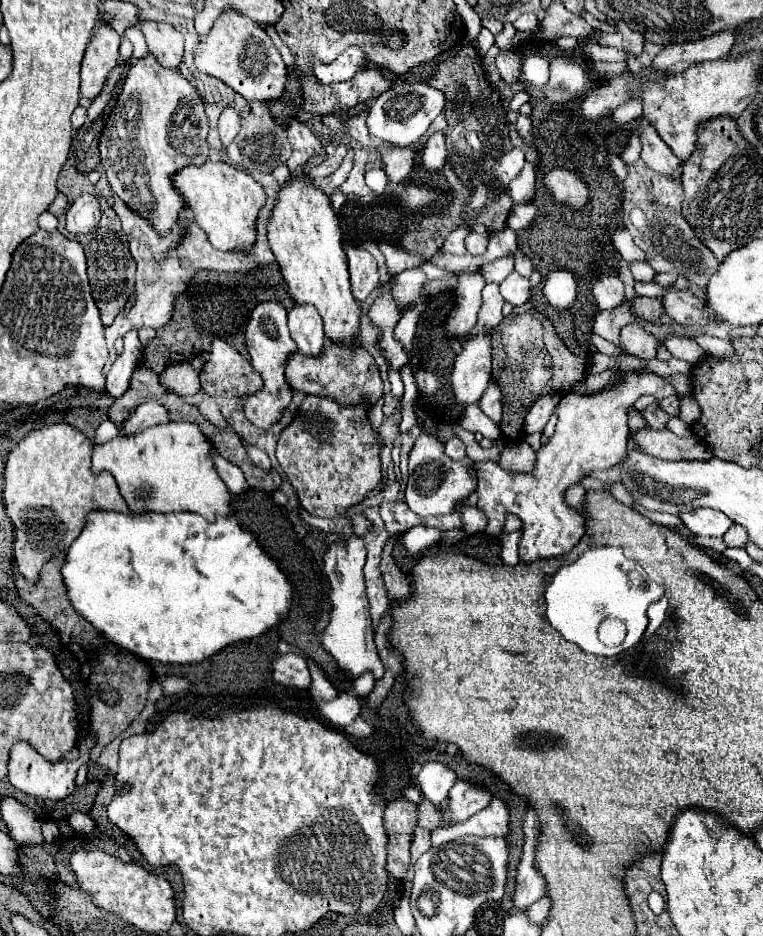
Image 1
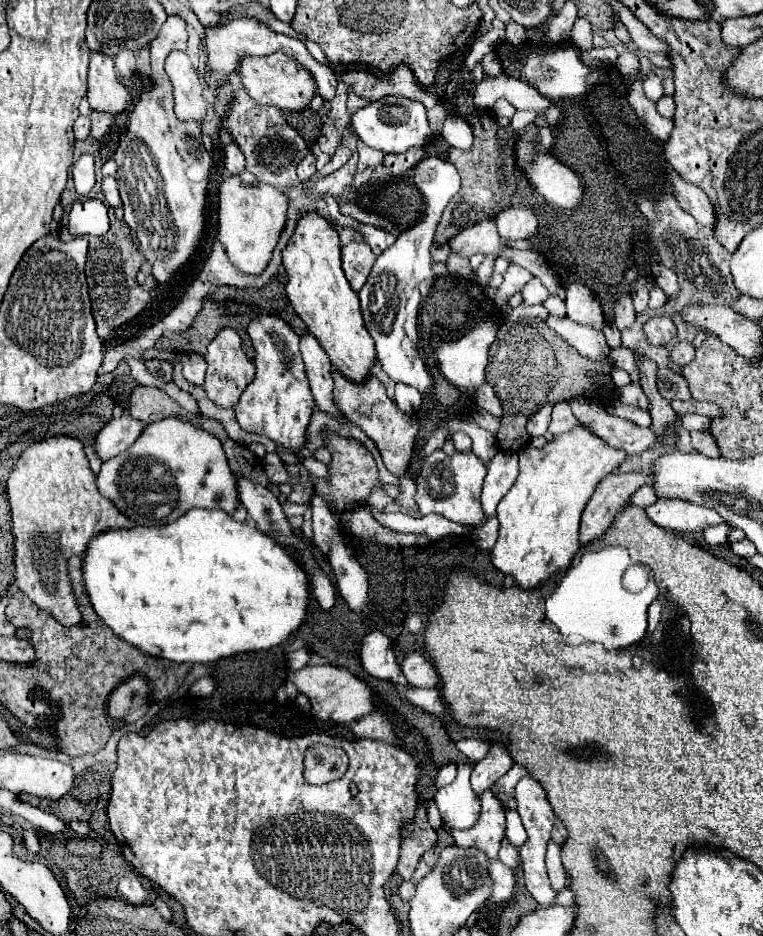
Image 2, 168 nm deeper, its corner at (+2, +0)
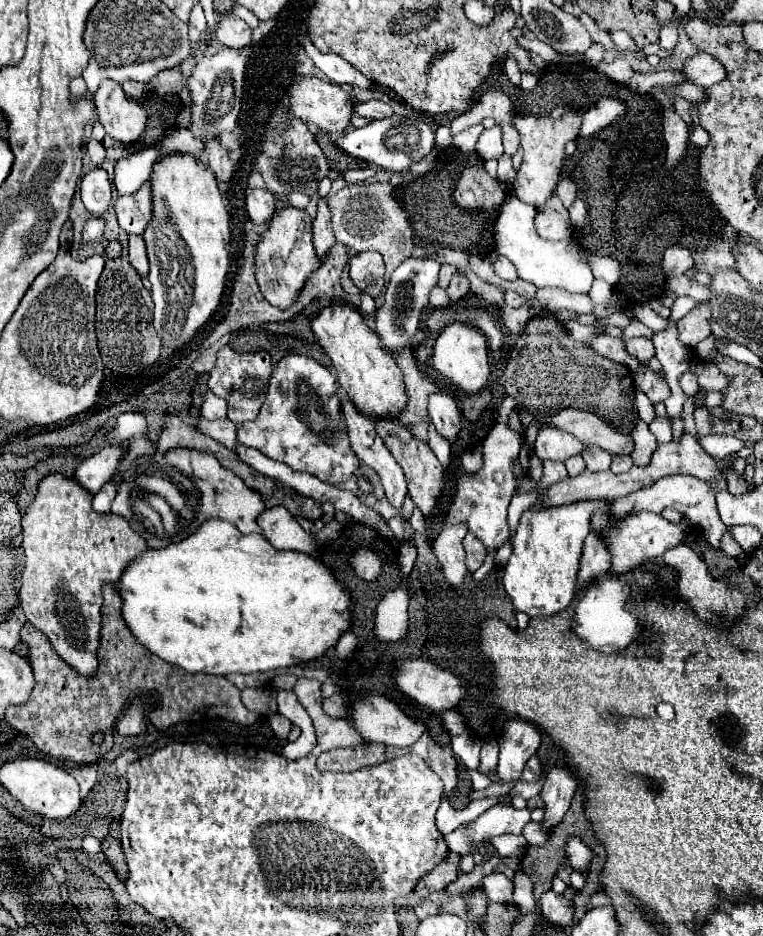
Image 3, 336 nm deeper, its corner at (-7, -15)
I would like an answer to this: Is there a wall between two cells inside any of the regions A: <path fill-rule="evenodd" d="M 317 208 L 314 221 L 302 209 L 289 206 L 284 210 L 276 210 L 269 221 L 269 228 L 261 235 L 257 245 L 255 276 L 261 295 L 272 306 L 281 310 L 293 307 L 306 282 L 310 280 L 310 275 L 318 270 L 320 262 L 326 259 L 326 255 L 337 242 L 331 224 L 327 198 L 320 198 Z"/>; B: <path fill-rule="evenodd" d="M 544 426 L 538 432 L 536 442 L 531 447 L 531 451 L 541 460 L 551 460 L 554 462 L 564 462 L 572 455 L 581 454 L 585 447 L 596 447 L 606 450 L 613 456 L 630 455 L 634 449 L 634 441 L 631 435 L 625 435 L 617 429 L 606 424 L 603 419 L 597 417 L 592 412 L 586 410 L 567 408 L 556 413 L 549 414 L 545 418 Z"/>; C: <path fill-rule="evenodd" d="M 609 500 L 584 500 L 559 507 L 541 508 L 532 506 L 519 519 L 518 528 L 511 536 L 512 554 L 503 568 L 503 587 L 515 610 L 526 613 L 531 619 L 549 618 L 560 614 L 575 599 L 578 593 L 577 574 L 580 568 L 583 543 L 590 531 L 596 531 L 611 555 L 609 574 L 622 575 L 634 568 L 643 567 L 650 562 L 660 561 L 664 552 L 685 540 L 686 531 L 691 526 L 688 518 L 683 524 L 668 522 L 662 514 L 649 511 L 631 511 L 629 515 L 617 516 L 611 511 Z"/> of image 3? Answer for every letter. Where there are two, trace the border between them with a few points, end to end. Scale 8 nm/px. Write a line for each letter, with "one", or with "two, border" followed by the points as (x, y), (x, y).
A: two, border (313, 221), (310, 225), (312, 229), (312, 244), (315, 254), (321, 261)
B: two, border (547, 426), (556, 426), (573, 434), (585, 446)
C: two, border (607, 500), (590, 517), (591, 529)

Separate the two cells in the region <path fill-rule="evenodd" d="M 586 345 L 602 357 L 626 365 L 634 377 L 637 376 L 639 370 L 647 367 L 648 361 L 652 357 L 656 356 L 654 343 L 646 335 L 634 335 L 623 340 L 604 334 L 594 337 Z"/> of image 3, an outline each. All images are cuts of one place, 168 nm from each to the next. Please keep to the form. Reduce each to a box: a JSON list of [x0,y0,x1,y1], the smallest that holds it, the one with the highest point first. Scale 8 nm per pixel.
[[586,334,647,377],[625,335,656,364]]

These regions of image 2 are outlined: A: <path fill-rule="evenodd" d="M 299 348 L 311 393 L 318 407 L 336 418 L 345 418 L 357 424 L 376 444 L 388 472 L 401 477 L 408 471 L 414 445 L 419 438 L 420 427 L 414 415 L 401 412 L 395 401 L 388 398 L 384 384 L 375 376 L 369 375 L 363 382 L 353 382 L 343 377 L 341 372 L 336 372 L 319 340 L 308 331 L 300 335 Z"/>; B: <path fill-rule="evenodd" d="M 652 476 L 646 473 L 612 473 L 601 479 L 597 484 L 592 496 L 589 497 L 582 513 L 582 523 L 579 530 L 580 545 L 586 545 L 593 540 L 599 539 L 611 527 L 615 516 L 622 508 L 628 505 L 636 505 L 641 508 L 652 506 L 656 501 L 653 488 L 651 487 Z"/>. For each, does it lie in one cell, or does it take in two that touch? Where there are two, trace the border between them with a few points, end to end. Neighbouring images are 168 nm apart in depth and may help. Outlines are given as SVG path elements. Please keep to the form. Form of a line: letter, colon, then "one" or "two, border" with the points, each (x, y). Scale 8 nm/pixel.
A: two, border (333, 368), (331, 370), (333, 381), (331, 392), (335, 407), (343, 417)
B: two, border (650, 485), (641, 485), (628, 498), (629, 504)

